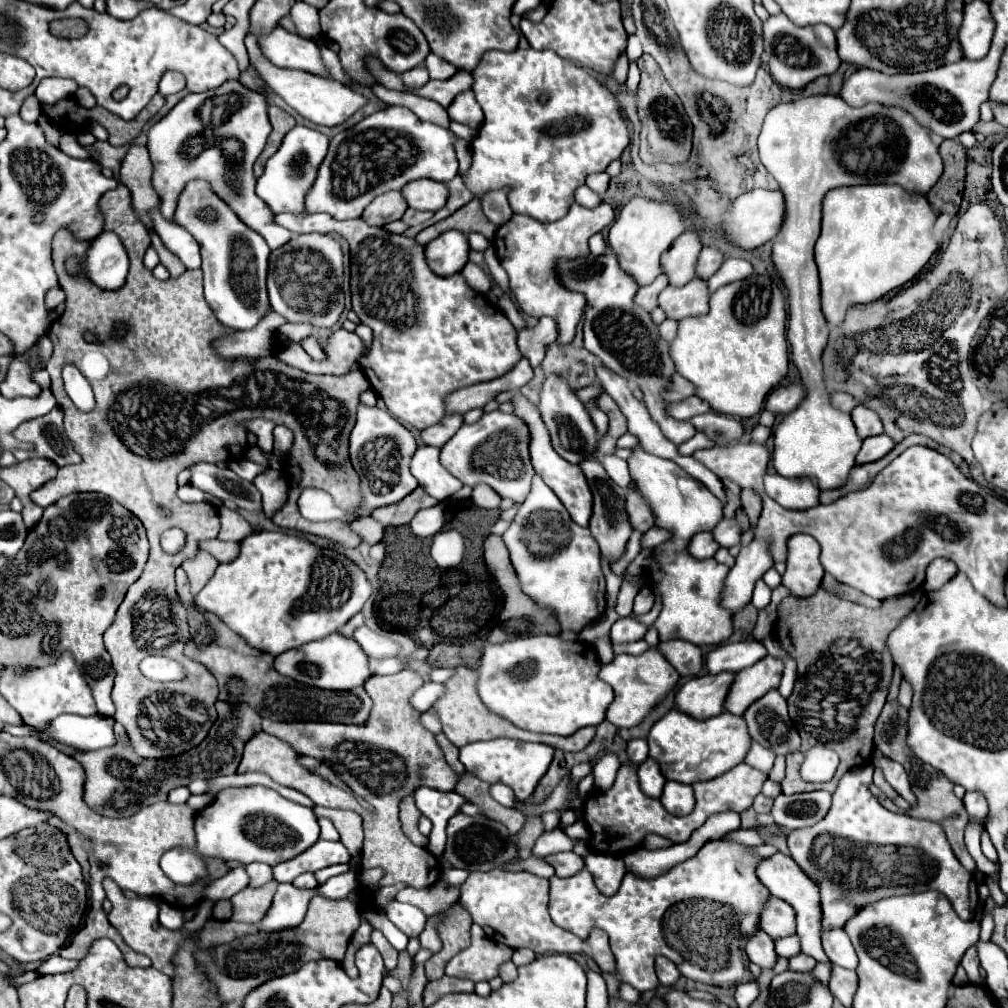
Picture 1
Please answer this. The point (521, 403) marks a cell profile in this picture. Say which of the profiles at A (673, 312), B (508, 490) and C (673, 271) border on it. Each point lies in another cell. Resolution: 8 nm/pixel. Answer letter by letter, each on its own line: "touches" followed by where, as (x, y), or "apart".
A: apart
B: touches (526, 441)
C: apart

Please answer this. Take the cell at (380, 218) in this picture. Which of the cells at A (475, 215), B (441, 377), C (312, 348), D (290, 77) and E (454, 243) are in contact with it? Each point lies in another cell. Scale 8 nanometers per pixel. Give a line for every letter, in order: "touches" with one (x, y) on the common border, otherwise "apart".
A: apart
B: touches (370, 224)
C: apart
D: apart
E: apart

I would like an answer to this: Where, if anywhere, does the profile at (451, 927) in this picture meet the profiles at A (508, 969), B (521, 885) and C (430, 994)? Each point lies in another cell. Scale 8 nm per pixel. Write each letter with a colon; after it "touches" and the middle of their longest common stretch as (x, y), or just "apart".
A: apart
B: touches (466, 911)
C: touches (435, 979)

